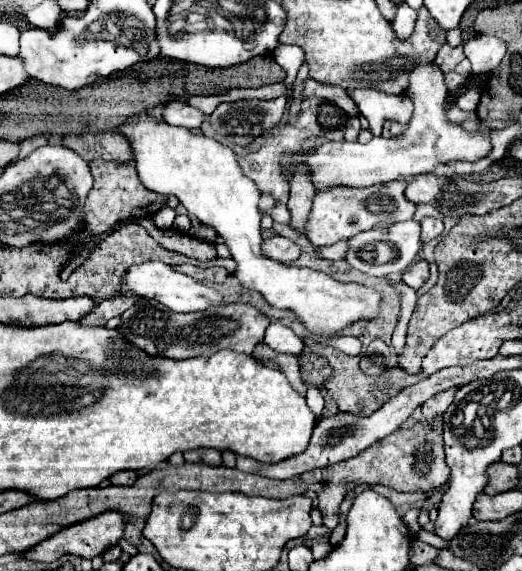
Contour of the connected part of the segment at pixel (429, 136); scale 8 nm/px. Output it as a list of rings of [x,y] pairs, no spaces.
[[[420,63],[414,67],[410,73],[410,87],[406,93],[412,103],[414,103],[414,113],[412,119],[406,127],[406,131],[398,137],[374,137],[368,143],[348,143],[348,141],[328,141],[316,147],[304,161],[310,165],[312,181],[316,189],[328,189],[332,185],[350,185],[350,187],[370,187],[376,183],[388,183],[394,179],[408,179],[410,175],[420,175],[420,173],[432,173],[438,165],[446,165],[450,161],[480,161],[492,151],[490,143],[490,127],[482,127],[478,131],[466,131],[458,123],[452,123],[446,117],[446,109],[442,103],[446,103],[446,85],[444,85],[444,73],[440,71],[438,65],[434,63]]]

